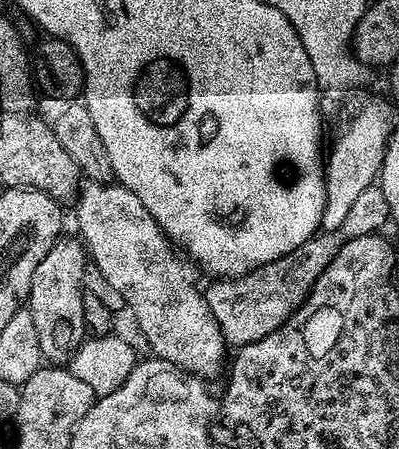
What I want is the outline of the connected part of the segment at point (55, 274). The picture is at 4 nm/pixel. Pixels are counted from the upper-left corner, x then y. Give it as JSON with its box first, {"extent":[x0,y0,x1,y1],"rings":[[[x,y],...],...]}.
{"extent":[28,237,88,364],"rings":[[[59,237],[58,242],[48,248],[48,256],[40,260],[32,276],[28,299],[28,309],[32,312],[32,320],[36,320],[36,333],[40,335],[40,352],[50,364],[69,363],[78,345],[87,337],[82,296],[88,273],[88,255],[85,245],[77,237],[66,237]]]}

